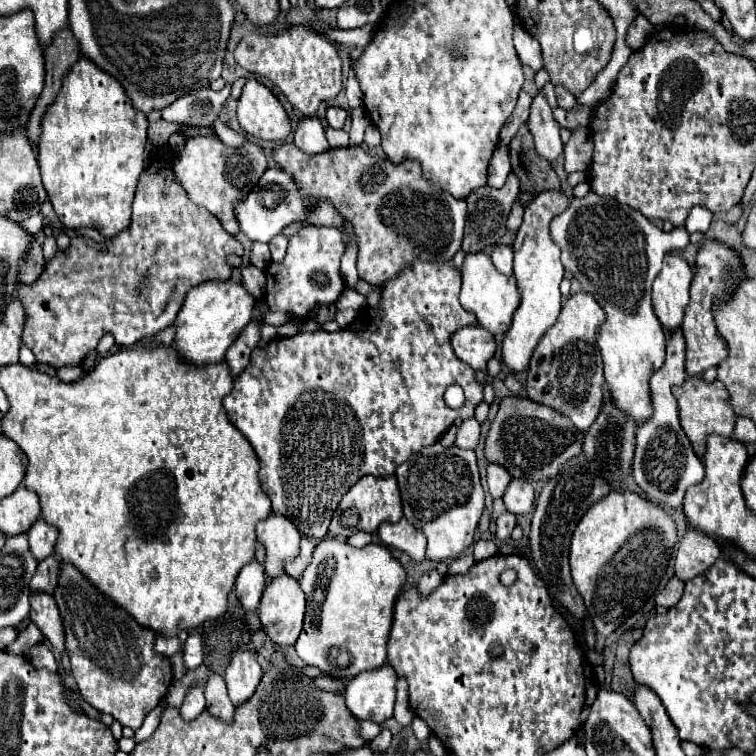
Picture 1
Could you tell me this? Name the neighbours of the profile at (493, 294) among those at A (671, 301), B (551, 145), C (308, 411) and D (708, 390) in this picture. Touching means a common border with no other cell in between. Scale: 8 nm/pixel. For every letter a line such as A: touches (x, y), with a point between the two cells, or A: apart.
A: apart
B: apart
C: touches (461, 303)
D: apart

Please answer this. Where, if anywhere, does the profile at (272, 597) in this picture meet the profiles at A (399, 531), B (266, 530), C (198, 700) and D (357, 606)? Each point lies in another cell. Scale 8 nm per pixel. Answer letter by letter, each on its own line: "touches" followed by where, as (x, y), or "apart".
A: apart
B: touches (277, 576)
C: apart
D: touches (304, 612)

